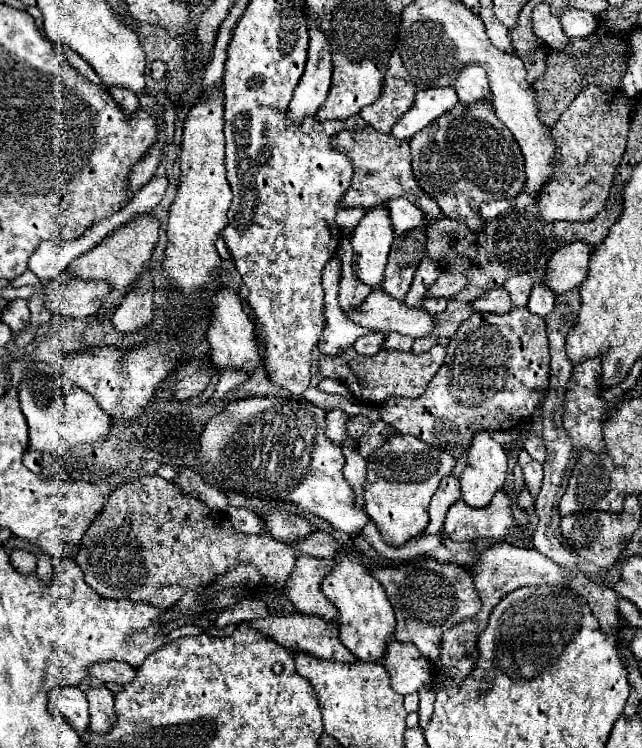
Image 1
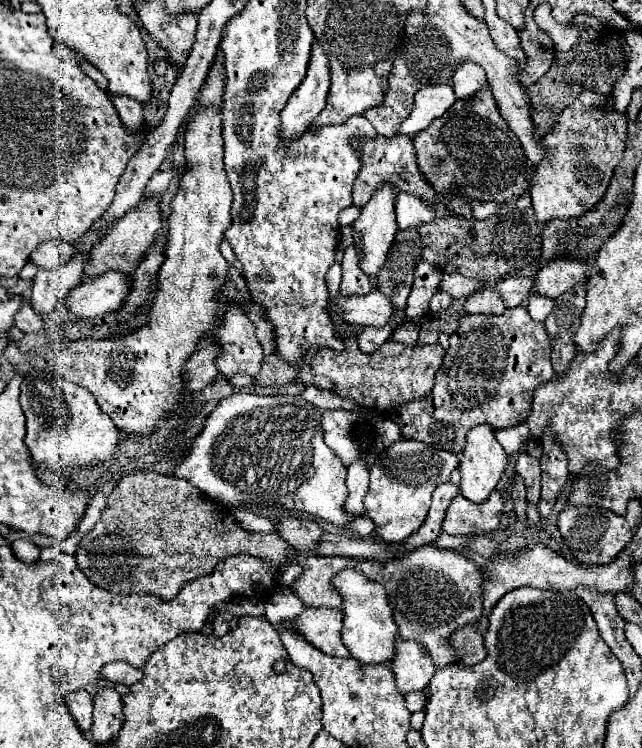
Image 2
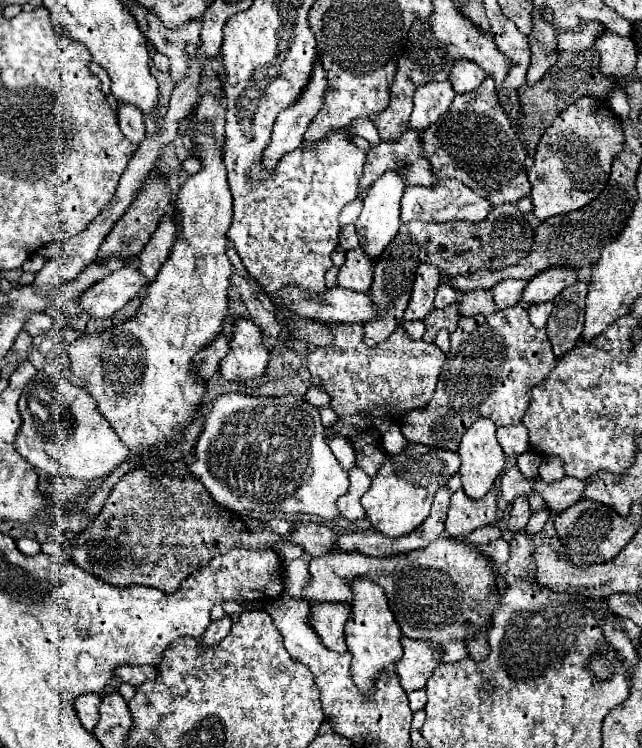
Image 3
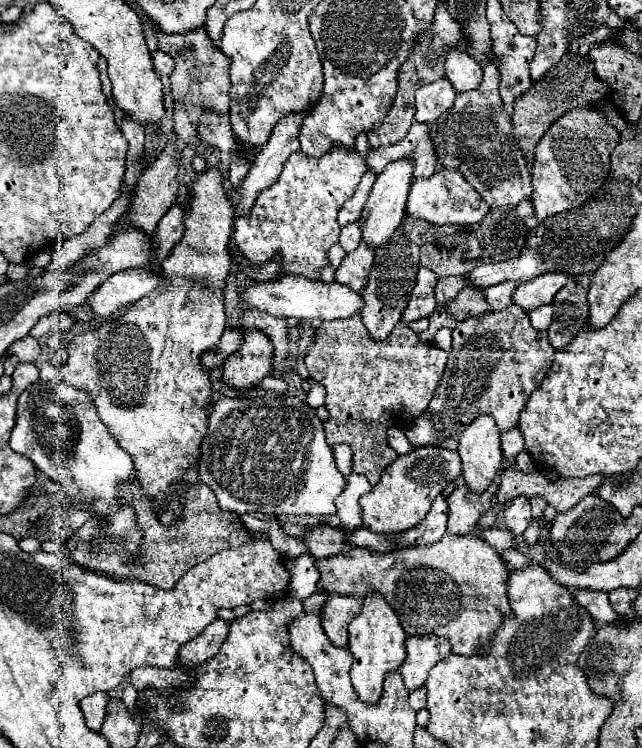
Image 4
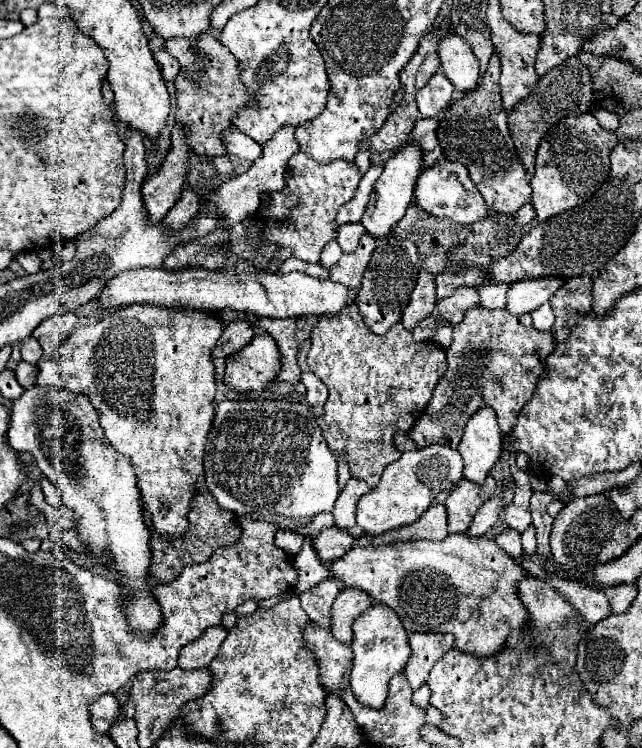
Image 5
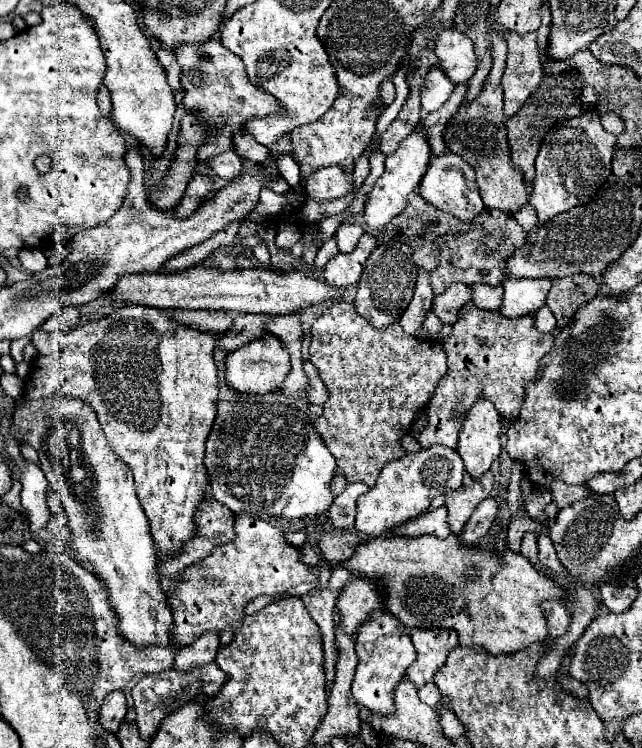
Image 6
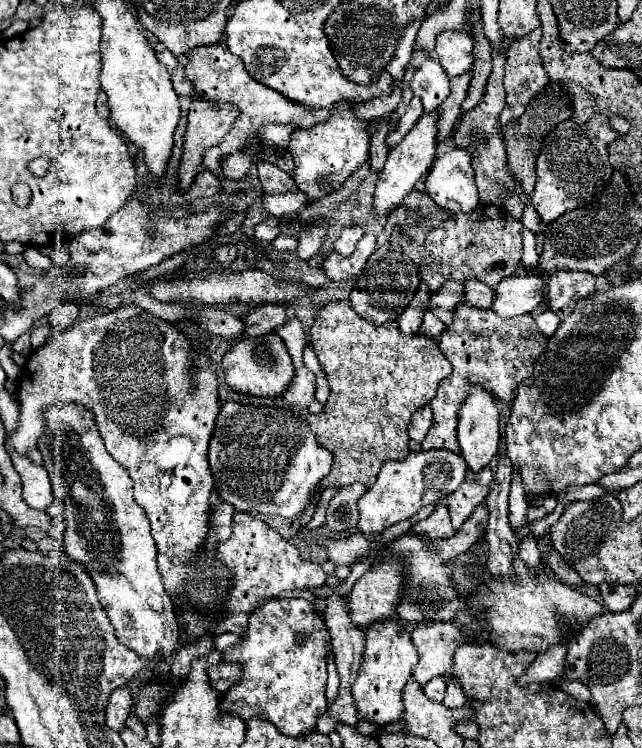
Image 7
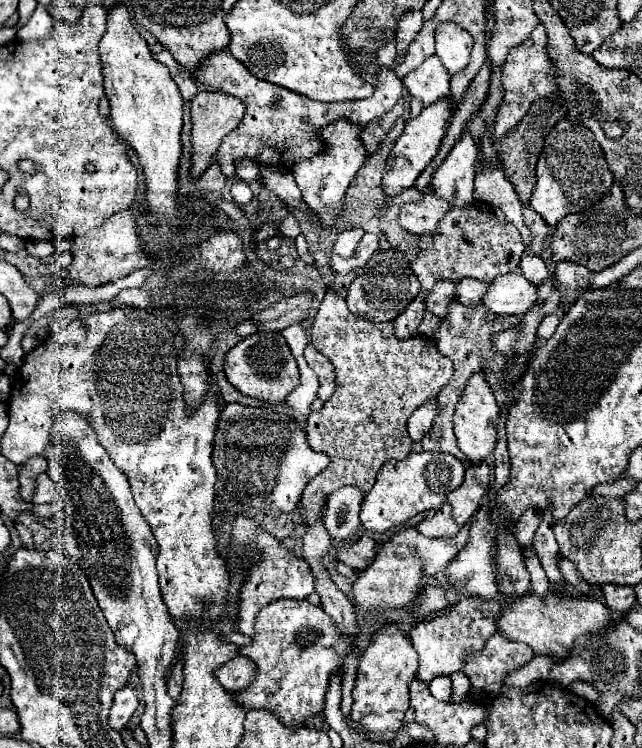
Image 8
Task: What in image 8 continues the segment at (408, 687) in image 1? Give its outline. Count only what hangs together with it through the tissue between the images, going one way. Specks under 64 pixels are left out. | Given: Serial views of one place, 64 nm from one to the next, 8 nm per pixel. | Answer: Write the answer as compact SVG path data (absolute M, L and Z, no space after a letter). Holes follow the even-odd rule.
M470 596L462 598L458 604L454 604L434 620L416 624L410 632L410 640L420 656L416 678L428 684L434 676L452 676L454 672L458 672L464 658L472 652L480 652L486 640L496 634L496 616L500 616L500 604L496 600L480 600Z

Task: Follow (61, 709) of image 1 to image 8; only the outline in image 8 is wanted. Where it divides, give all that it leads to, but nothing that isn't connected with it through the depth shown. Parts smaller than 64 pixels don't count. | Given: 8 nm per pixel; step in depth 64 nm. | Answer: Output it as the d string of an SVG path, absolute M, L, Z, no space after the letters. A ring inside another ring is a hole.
M124 686L120 692L116 692L116 696L114 696L114 700L112 700L110 718L108 718L110 722L108 722L108 724L110 724L114 730L122 732L122 730L128 726L128 722L130 722L132 714L136 712L136 708L138 708L136 690L130 688L130 686Z

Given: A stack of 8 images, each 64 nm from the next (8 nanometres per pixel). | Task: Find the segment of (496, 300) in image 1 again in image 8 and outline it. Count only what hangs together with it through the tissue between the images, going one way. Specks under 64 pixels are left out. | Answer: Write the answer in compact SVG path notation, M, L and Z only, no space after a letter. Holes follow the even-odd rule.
M440 280L436 286L426 294L426 308L438 316L444 318L448 314L448 304L456 298L456 284L452 280Z

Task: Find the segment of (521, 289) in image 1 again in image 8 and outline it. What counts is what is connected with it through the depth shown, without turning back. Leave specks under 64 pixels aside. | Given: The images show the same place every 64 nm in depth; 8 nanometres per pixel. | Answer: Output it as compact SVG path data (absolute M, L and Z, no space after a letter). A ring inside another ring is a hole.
M460 280L456 286L456 300L464 306L480 306L488 284L480 280Z

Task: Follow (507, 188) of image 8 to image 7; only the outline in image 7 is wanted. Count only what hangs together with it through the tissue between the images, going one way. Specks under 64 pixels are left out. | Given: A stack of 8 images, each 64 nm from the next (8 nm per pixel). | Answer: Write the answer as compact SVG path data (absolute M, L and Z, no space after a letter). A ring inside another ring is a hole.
M512 194L512 196L508 196L508 198L506 198L506 202L504 202L504 208L508 210L508 214L510 214L512 218L520 220L520 214L522 214L522 208L524 208L524 204L520 202L520 196L518 196L518 194Z

